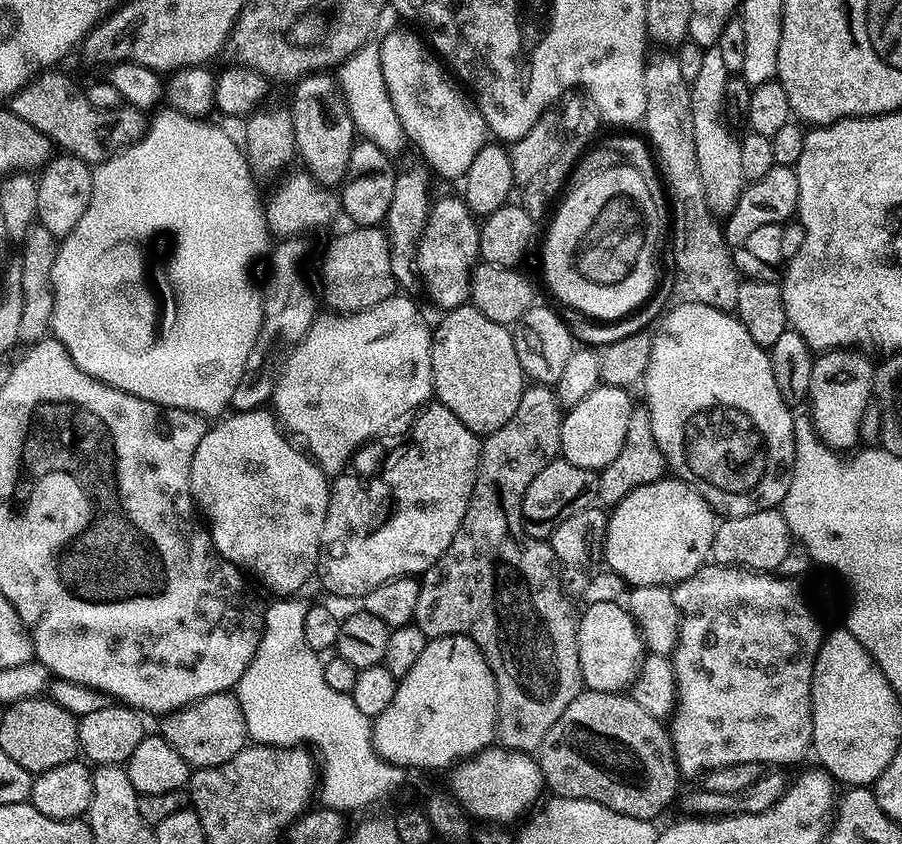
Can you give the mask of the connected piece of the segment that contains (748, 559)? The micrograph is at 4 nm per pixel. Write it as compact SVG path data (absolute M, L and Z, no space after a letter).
M763 508L761 512L721 519L716 525L711 559L717 564L734 564L772 574L780 569L782 558L786 558L786 550L790 550L793 543L794 537L786 526L783 511Z

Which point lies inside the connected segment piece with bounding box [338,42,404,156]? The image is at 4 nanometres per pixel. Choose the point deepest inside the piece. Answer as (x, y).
(361, 87)

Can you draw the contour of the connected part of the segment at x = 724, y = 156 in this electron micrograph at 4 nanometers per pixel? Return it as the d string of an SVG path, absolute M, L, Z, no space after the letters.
M714 46L704 49L702 67L698 69L698 78L691 81L692 125L696 139L696 157L702 190L706 206L717 218L727 218L738 206L738 198L743 194L746 181L742 174L742 150L739 139L728 136L727 130L720 125L720 106L722 96L728 88L730 73L723 65L722 54Z

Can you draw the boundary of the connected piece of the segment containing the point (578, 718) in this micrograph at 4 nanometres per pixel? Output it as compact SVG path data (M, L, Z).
M582 690L574 698L574 702L570 702L570 706L566 706L566 710L562 710L562 718L558 718L558 722L554 722L554 726L550 726L550 730L542 738L538 749L538 763L540 772L544 775L545 785L549 789L553 788L557 797L565 800L593 800L602 806L606 806L610 810L614 810L618 814L626 814L630 818L638 818L639 820L657 819L656 815L660 812L660 807L667 800L672 800L676 796L676 787L682 783L682 777L679 768L676 766L676 758L672 755L672 745L670 743L669 733L666 731L659 719L650 714L646 714L646 710L642 706L638 706L638 702L634 702L631 695L621 694L620 692L593 692L591 690Z

